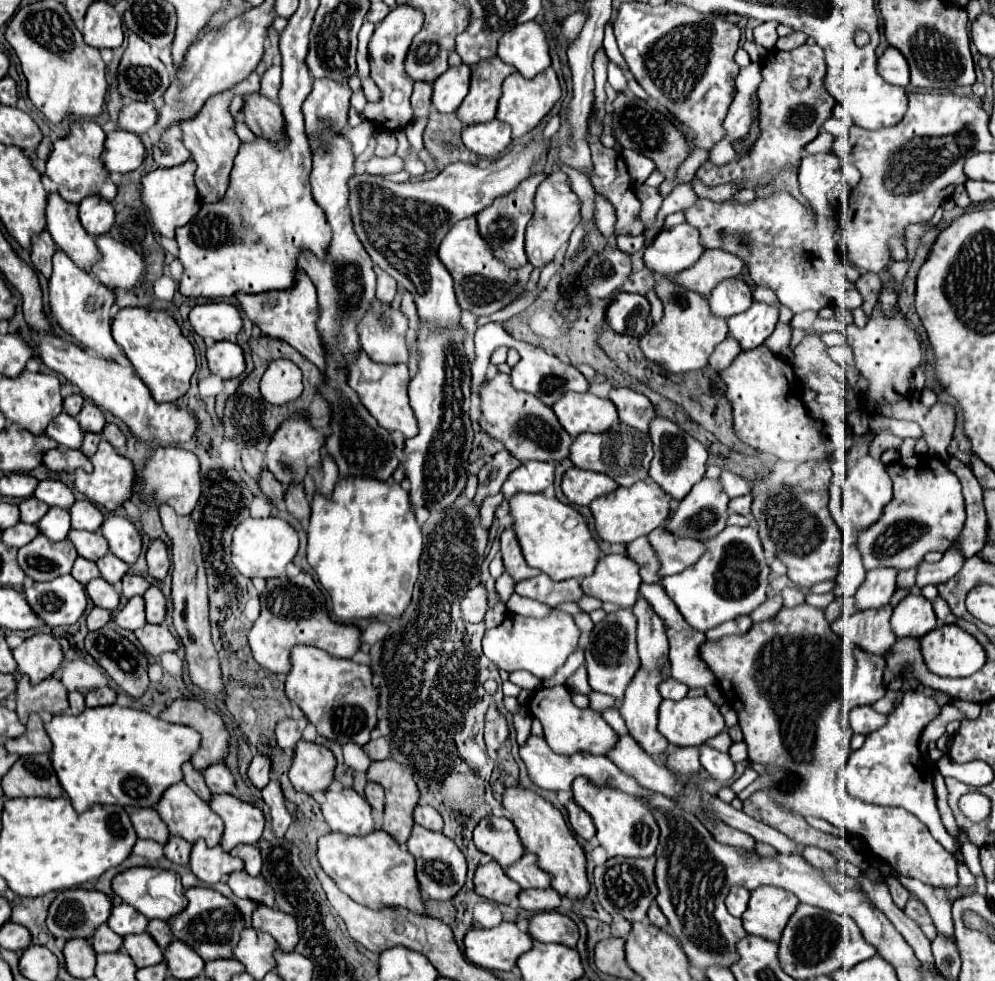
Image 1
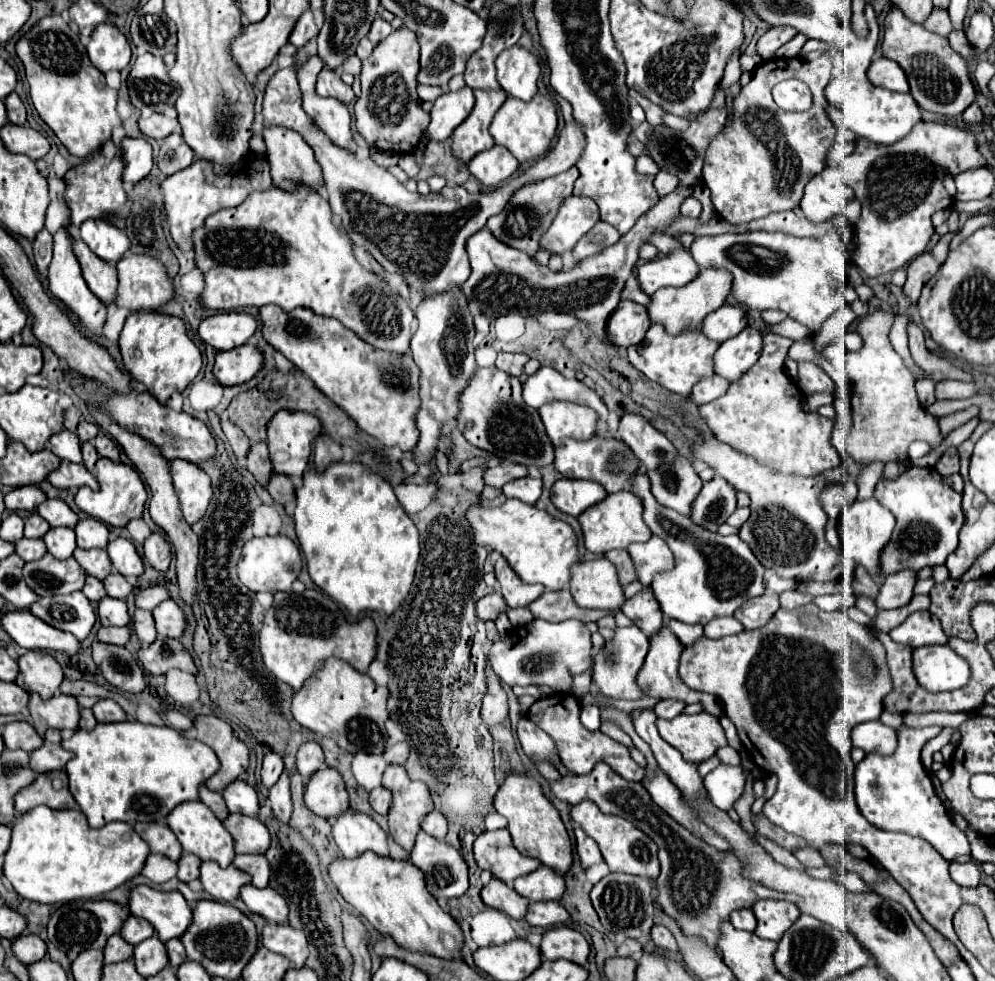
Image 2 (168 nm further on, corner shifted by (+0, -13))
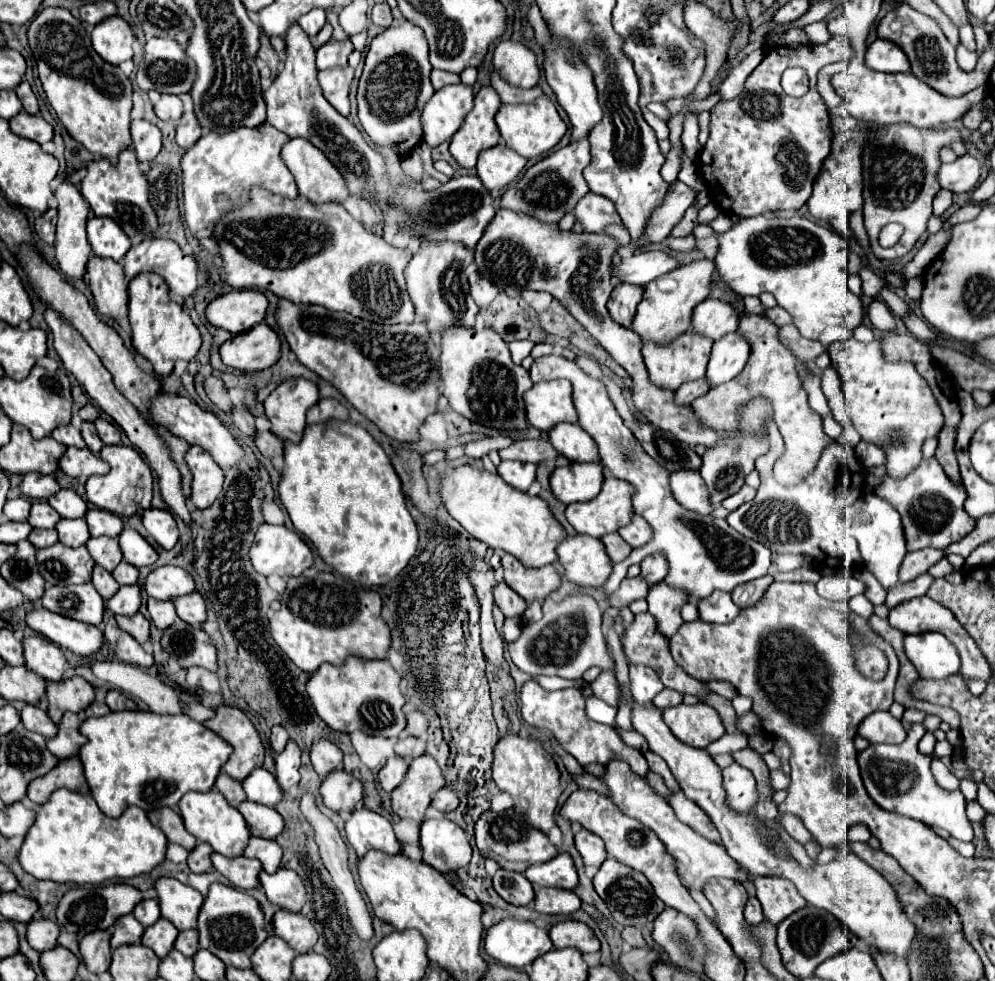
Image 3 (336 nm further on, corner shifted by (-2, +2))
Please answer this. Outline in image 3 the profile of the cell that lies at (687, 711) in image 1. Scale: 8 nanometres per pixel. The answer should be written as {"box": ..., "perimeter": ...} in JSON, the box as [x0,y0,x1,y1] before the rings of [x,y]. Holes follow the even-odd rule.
{"box":[663,704,725,748],"perimeter":[[[677,704],[663,710],[663,720],[677,740],[693,748],[707,748],[725,734],[723,722],[709,704]]]}

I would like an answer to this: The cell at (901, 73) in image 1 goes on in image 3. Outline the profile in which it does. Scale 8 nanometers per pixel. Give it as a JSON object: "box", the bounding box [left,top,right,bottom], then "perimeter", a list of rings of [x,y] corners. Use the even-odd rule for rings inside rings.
{"box":[865,38,909,74],"perimeter":[[[877,38],[873,44],[869,44],[865,52],[865,66],[877,72],[895,74],[895,72],[907,72],[909,60],[897,44]]]}

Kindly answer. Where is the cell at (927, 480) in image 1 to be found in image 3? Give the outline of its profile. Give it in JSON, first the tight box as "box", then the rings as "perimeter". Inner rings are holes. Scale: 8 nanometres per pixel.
{"box":[875,458,975,550],"perimeter":[[[935,458],[923,460],[919,468],[915,468],[907,478],[893,480],[891,476],[883,478],[883,484],[875,490],[875,494],[901,514],[901,522],[905,528],[907,548],[921,550],[921,548],[939,548],[945,550],[949,544],[959,542],[975,528],[975,518],[971,518],[963,504],[965,504],[965,488],[953,484],[945,472],[941,472],[941,464],[937,464]]]}

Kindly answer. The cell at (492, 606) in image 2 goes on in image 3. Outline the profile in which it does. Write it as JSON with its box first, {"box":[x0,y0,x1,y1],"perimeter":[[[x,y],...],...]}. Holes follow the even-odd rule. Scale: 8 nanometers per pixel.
{"box":[493,582,527,618],"perimeter":[[[499,582],[495,586],[493,594],[495,594],[495,604],[505,614],[505,618],[519,618],[519,616],[523,616],[525,608],[527,608],[525,600],[521,600],[521,596],[517,596],[517,592],[513,592],[505,582]]]}

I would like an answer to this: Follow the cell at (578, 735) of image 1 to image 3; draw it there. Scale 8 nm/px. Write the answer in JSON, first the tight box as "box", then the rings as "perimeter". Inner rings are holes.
{"box":[519,680,649,776],"perimeter":[[[529,680],[523,684],[519,698],[521,698],[523,720],[537,728],[551,730],[551,734],[559,740],[559,744],[565,748],[565,752],[569,752],[581,766],[589,766],[593,762],[607,764],[609,760],[623,760],[631,766],[631,770],[635,774],[639,774],[639,776],[647,774],[647,770],[649,770],[647,760],[637,748],[627,746],[621,740],[621,736],[617,736],[617,730],[613,726],[599,724],[585,714],[585,700],[577,688],[549,692],[545,688],[541,688],[535,680]]]}

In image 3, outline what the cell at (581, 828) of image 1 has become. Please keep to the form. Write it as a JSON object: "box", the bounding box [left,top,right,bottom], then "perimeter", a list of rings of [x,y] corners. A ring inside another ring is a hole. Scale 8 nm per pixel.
{"box":[575,830,607,866],"perimeter":[[[581,830],[575,834],[575,848],[583,856],[585,866],[601,866],[607,858],[603,840],[589,830]]]}

